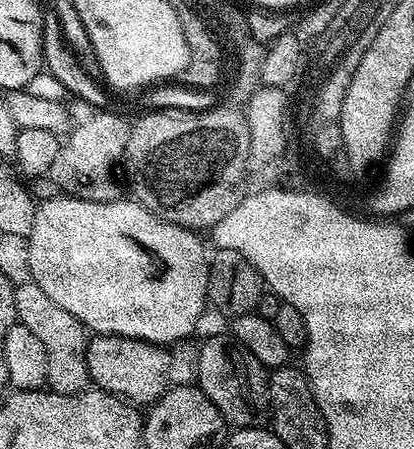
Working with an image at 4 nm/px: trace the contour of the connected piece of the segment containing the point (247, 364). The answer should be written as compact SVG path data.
M230 335L211 336L199 348L199 380L197 386L217 406L224 421L232 429L257 428L269 420L267 398L268 369L249 350L245 350Z

